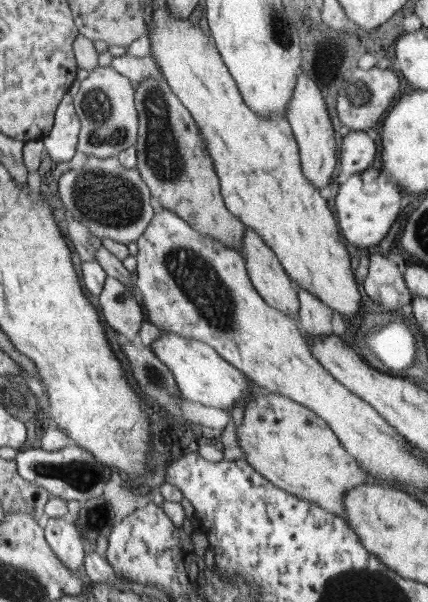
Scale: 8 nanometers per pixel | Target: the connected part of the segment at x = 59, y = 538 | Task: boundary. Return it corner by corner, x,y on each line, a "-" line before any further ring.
62,517
49,518
44,529
50,548
71,570
77,572
79,567
83,567
83,561
86,561
84,543
81,543
75,524

